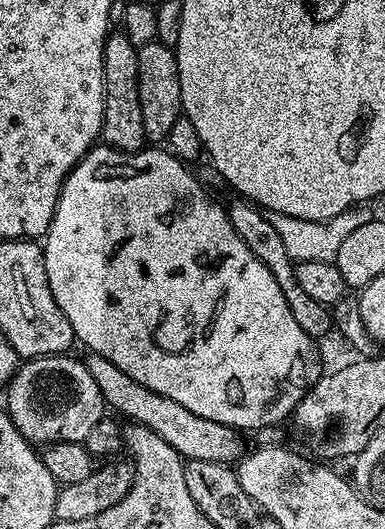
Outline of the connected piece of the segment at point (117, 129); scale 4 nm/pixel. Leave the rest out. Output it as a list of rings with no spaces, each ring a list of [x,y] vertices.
[[[110,31],[103,46],[103,126],[101,140],[120,152],[140,152],[146,147],[147,137],[143,130],[143,109],[139,107],[139,62],[137,48],[125,37],[124,31]]]

